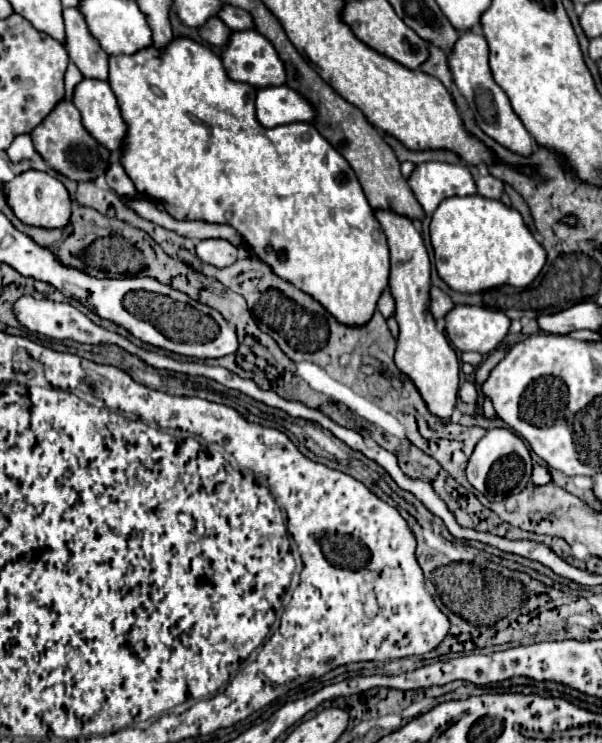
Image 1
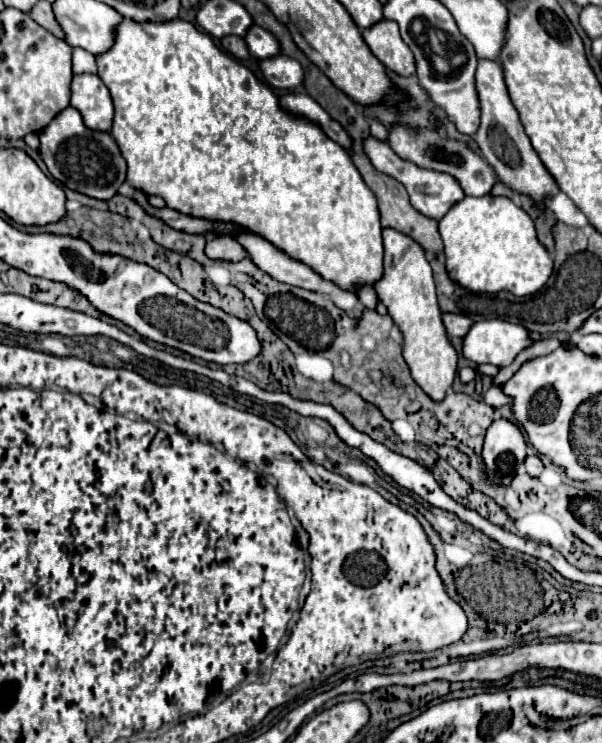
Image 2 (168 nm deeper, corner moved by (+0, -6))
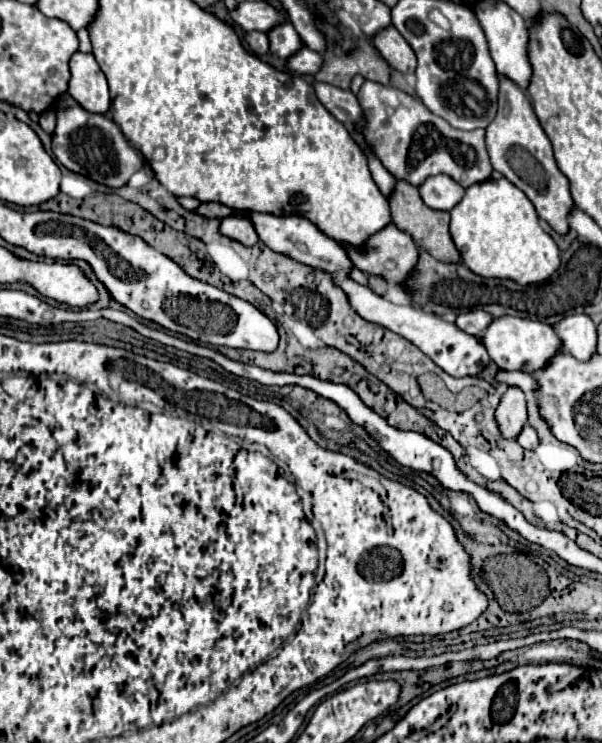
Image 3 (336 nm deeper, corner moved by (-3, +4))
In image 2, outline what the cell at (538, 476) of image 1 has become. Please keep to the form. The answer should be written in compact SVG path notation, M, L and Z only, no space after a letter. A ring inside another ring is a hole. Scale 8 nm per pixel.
M530 455L524 465L526 465L526 473L528 473L530 477L540 477L542 471L544 471L544 465L542 465L542 461L540 461L536 455Z

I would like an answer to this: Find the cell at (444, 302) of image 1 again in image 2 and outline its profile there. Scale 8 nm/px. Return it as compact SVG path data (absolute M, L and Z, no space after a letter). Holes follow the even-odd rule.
M442 313L442 321L450 337L464 337L472 325L472 319L460 313Z

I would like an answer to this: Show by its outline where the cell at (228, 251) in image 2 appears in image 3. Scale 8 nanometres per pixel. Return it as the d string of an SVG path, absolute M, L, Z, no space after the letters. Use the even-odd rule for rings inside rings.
M233 213L231 217L225 217L221 221L219 229L225 237L231 237L243 245L255 245L259 241L259 235L255 233L255 227L251 225L251 219L247 215Z

